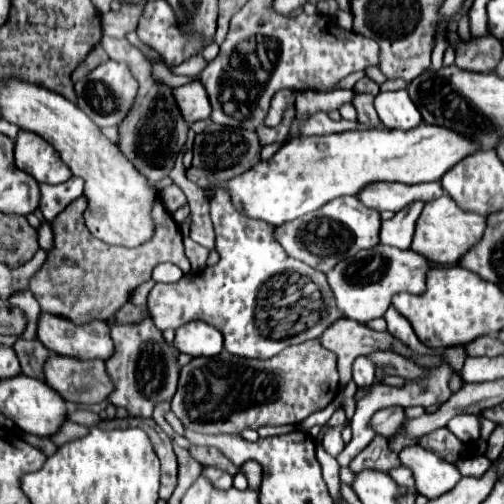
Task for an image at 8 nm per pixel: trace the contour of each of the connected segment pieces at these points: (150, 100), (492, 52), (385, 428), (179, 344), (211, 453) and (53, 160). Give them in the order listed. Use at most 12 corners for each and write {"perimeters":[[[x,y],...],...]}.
{"perimeters":[[[151,65],[119,125],[123,155],[153,185],[169,175],[189,125]],[[495,37],[459,41],[455,65],[493,71],[503,57]],[[401,407],[377,411],[371,429],[391,437],[405,421]],[[203,321],[177,329],[173,345],[193,357],[213,357],[223,335]],[[191,447],[189,451],[201,465],[217,467],[237,475],[235,467],[215,447]],[[19,131],[15,165],[39,183],[65,183],[69,167],[37,133]]]}

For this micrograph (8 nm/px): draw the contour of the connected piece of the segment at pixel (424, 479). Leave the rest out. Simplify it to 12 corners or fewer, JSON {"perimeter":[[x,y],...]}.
{"perimeter":[[421,445],[403,449],[417,493],[435,499],[461,479],[455,465]]}

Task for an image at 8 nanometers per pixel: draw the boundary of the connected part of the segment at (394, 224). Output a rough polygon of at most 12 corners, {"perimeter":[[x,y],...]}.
{"perimeter":[[419,201],[381,223],[381,243],[409,249]]}

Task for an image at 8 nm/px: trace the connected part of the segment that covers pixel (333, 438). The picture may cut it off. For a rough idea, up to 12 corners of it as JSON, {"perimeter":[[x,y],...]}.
{"perimeter":[[333,427],[323,437],[323,449],[331,457],[345,447],[343,427]]}

